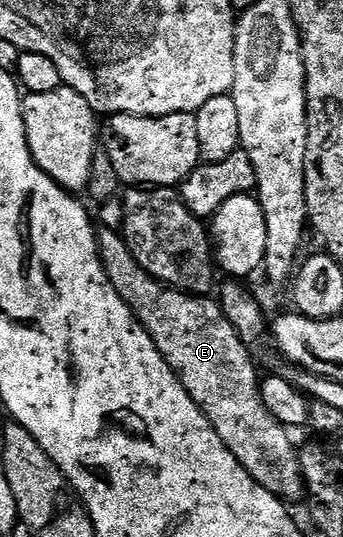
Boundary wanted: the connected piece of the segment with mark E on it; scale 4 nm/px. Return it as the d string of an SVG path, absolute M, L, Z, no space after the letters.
M104 231L98 246L100 261L107 269L107 281L131 308L132 314L155 344L155 349L162 354L163 361L175 371L179 385L193 398L193 402L199 404L203 417L213 426L217 438L225 442L233 458L237 458L237 462L241 462L244 470L278 500L290 502L290 500L301 499L303 468L299 465L295 444L287 437L290 436L288 429L284 428L281 422L277 422L273 414L269 414L259 393L261 376L260 373L255 373L255 364L251 361L252 349L243 343L218 303L211 298L193 296L190 292L180 292L177 288L168 288L166 284L160 284L135 261L133 254L127 248L127 241L118 231Z

